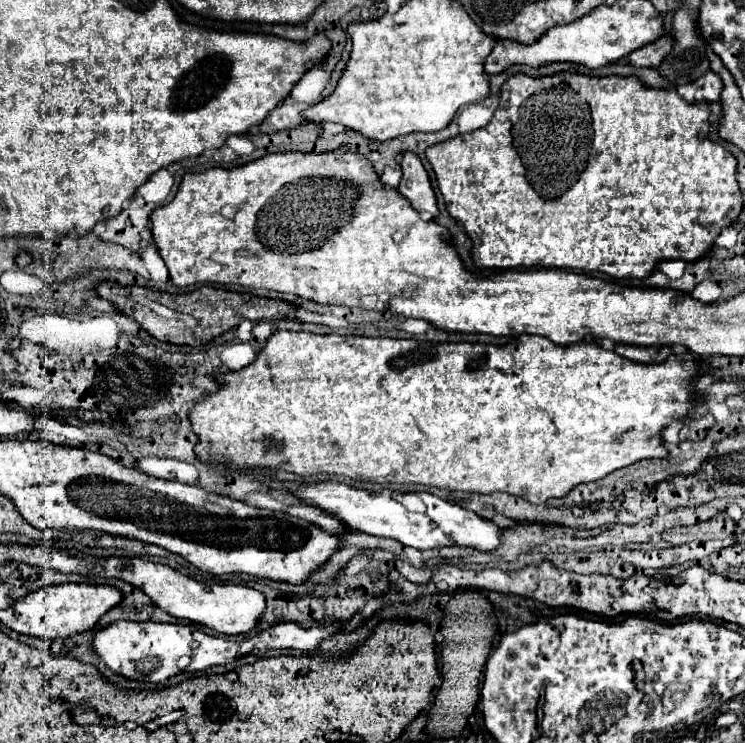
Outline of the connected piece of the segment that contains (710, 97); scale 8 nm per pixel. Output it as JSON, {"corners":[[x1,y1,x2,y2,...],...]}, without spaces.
{"corners":[[708,70,700,80,696,80,698,90,696,90,696,102,716,102,720,98,720,92,724,90,722,80,716,72]]}

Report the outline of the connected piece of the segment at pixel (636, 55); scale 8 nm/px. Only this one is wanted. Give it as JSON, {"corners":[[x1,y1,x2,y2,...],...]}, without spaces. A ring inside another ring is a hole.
{"corners":[[662,36,656,42,652,42,652,44,640,48,640,50,632,52,628,56,628,60,630,60,632,66,652,66,652,68,658,68,660,60,664,60,664,56,668,52,672,52,672,44,674,44,674,40,670,36]]}

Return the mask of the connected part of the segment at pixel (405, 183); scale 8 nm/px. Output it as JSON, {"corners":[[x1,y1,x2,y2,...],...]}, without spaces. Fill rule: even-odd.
{"corners":[[404,152,400,166,402,166,402,180,398,192,410,200,414,210,436,218,438,216,436,194,432,190,428,172,424,170,420,158,414,152]]}

